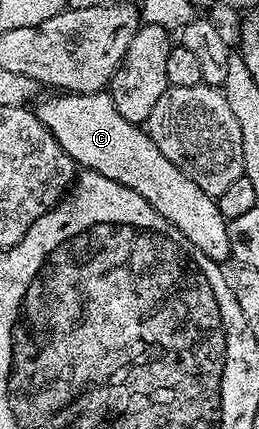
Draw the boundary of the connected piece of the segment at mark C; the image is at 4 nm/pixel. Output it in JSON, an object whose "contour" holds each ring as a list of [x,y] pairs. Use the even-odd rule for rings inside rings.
{"contour":[[[61,92],[52,96],[56,97],[45,96],[35,106],[36,118],[47,127],[50,135],[54,135],[54,139],[58,139],[62,151],[66,151],[66,155],[70,155],[70,159],[76,162],[81,170],[98,171],[98,175],[106,175],[106,179],[114,179],[114,183],[122,183],[138,191],[138,195],[142,195],[142,199],[146,199],[146,203],[150,203],[150,207],[154,207],[158,215],[174,223],[174,227],[178,227],[178,231],[182,231],[182,235],[186,235],[186,239],[190,239],[190,243],[194,243],[194,247],[198,247],[198,251],[202,251],[202,255],[206,255],[210,260],[224,263],[224,260],[227,262],[231,258],[229,222],[216,205],[216,198],[202,191],[202,187],[198,187],[194,179],[190,179],[181,169],[174,167],[174,163],[170,163],[170,159],[166,159],[166,155],[158,151],[158,147],[141,126],[131,125],[126,119],[122,119],[122,115],[118,115],[111,92]]]}

